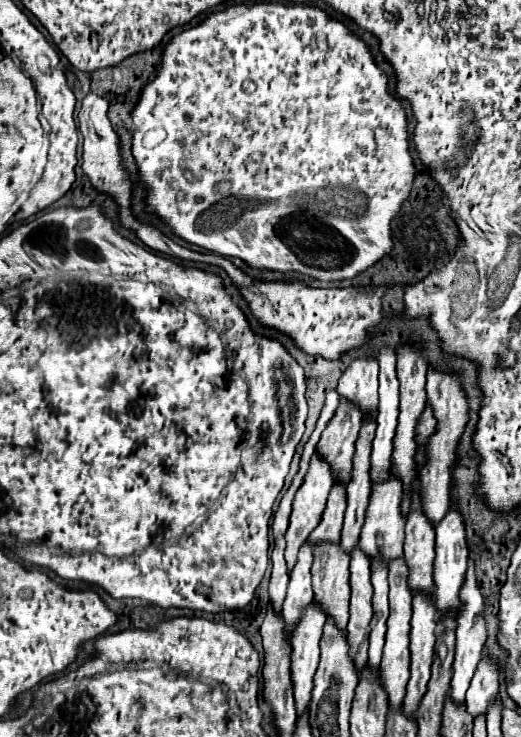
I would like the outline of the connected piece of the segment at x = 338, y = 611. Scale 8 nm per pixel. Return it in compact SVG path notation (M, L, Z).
M318 544L314 548L314 564L312 564L312 588L314 602L322 608L322 612L334 620L336 628L346 630L348 624L348 600L350 600L350 584L348 584L348 564L350 558L334 544Z

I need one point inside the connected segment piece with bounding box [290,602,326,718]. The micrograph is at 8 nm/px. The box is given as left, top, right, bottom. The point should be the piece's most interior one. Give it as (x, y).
(305, 652)

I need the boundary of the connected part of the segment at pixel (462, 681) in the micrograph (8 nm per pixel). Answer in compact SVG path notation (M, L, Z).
M470 556L470 568L466 572L466 612L462 612L462 620L458 620L458 628L456 628L456 658L454 658L454 676L452 676L452 690L450 690L450 698L458 706L464 704L466 690L482 658L482 650L486 642L486 622L482 618L482 610L484 610L484 598L478 590L476 576L474 576L474 558Z

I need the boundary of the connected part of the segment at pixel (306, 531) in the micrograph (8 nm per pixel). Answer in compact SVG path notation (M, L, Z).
M314 456L310 460L310 470L306 474L306 480L302 488L296 492L294 504L292 504L292 516L290 516L290 526L286 532L286 564L288 572L294 568L298 560L298 550L310 536L310 532L318 526L322 512L326 508L328 492L332 488L330 472L326 472L326 464Z

